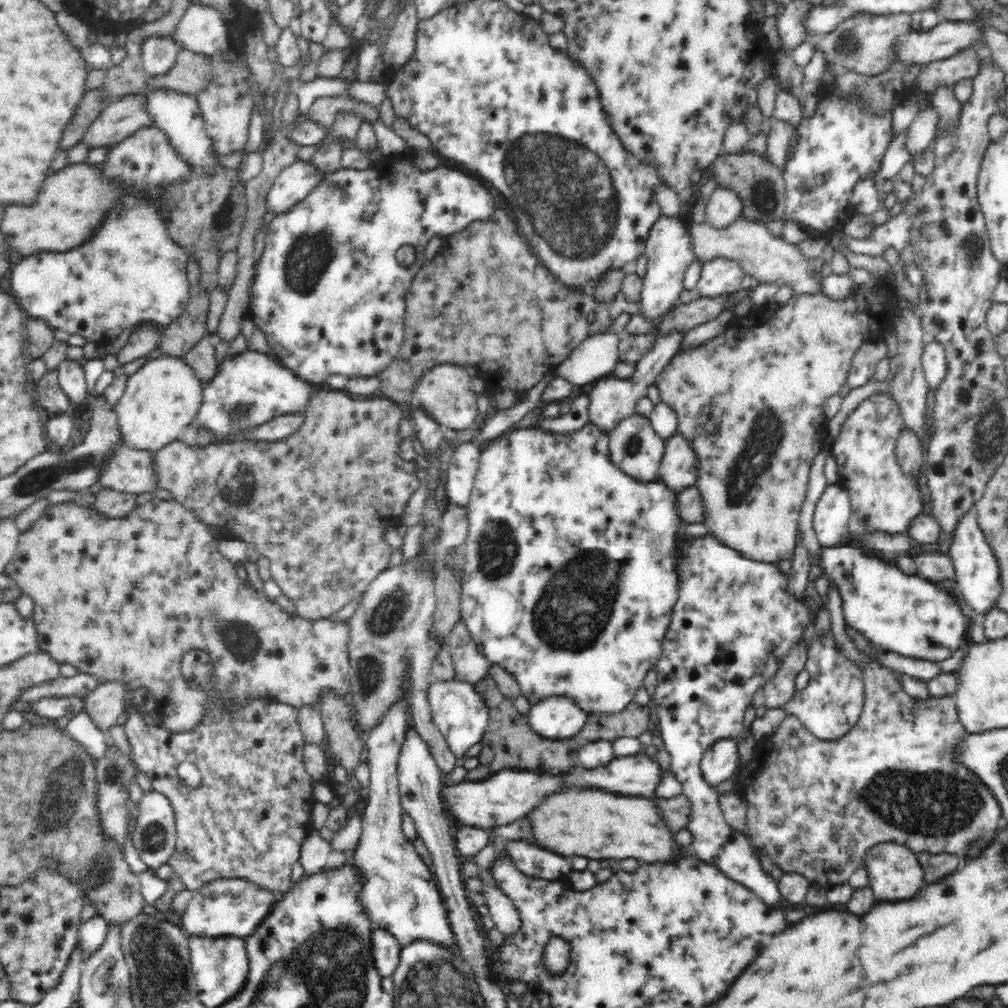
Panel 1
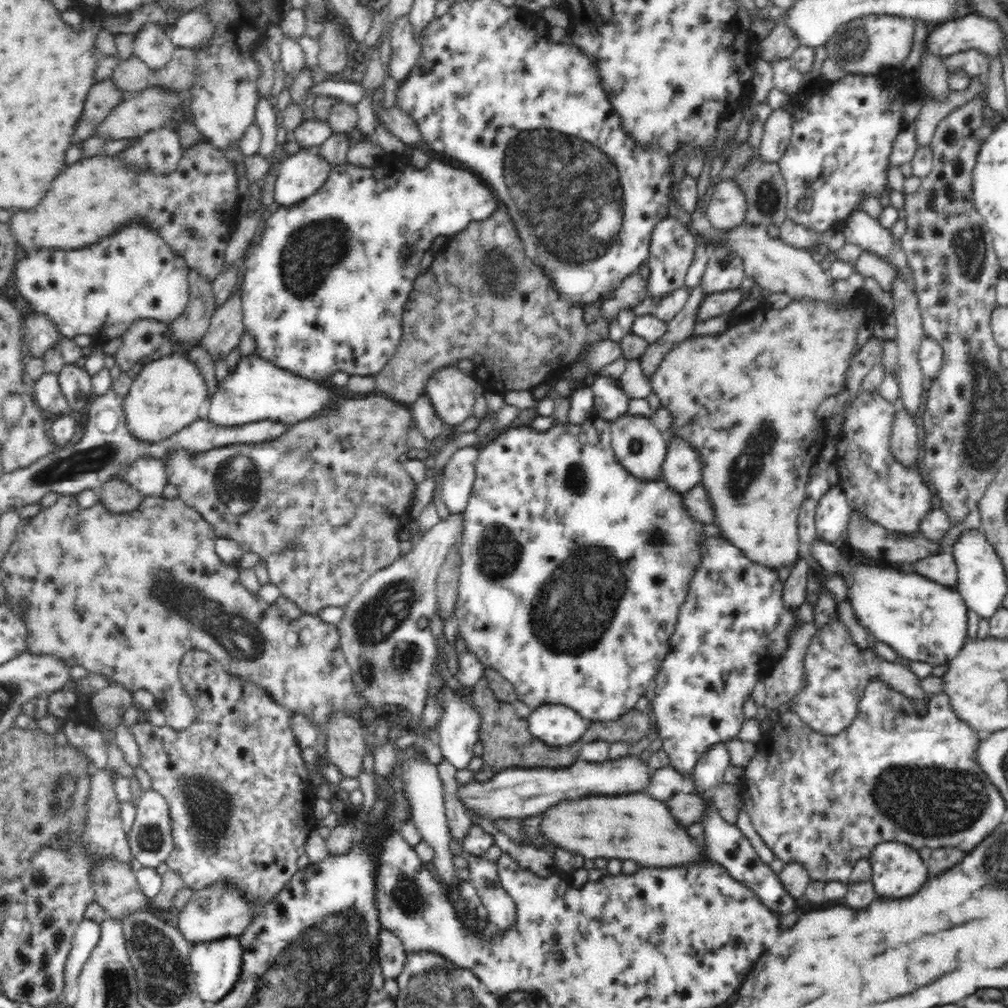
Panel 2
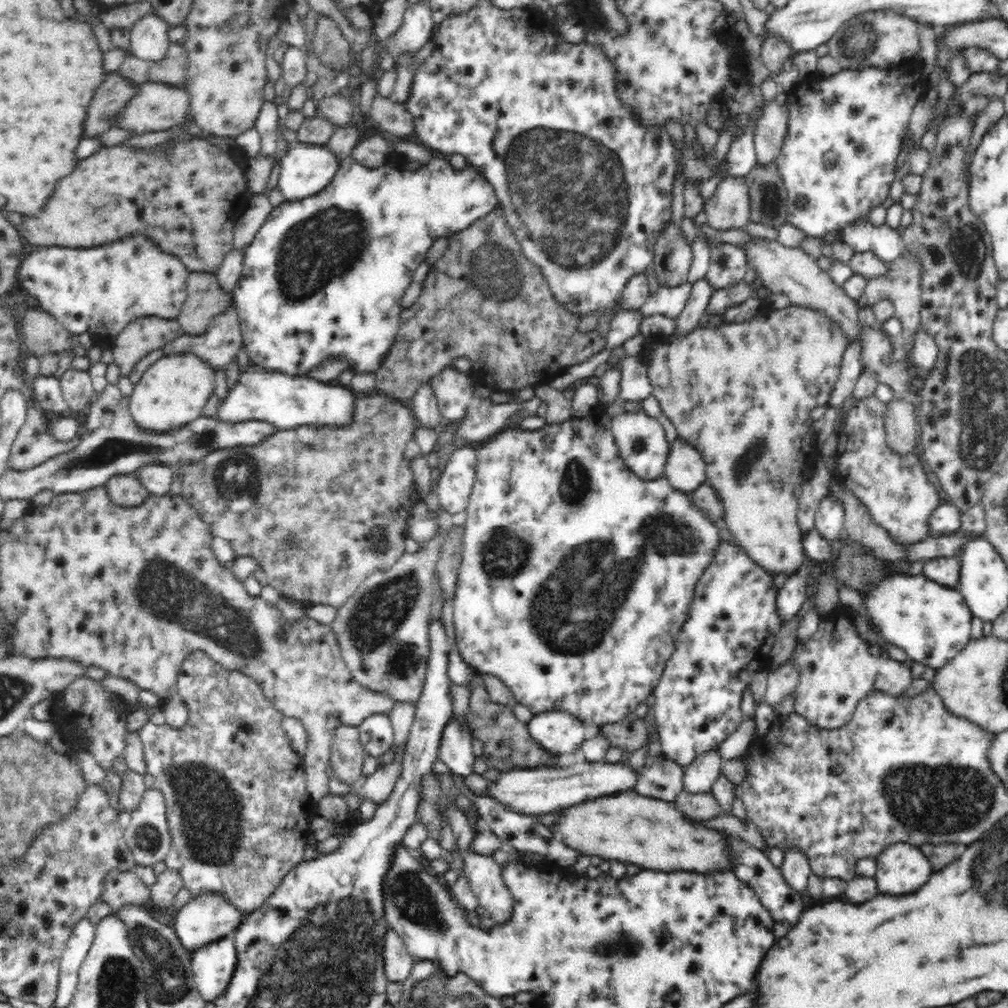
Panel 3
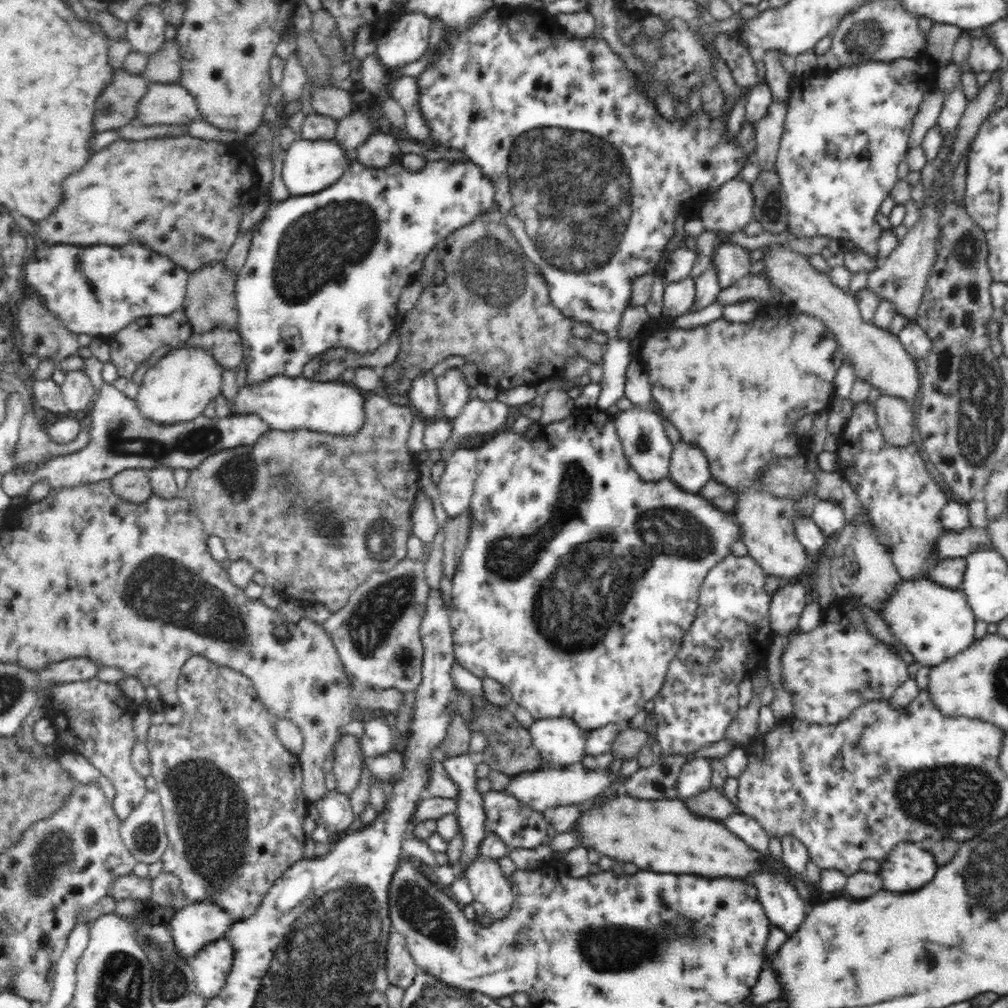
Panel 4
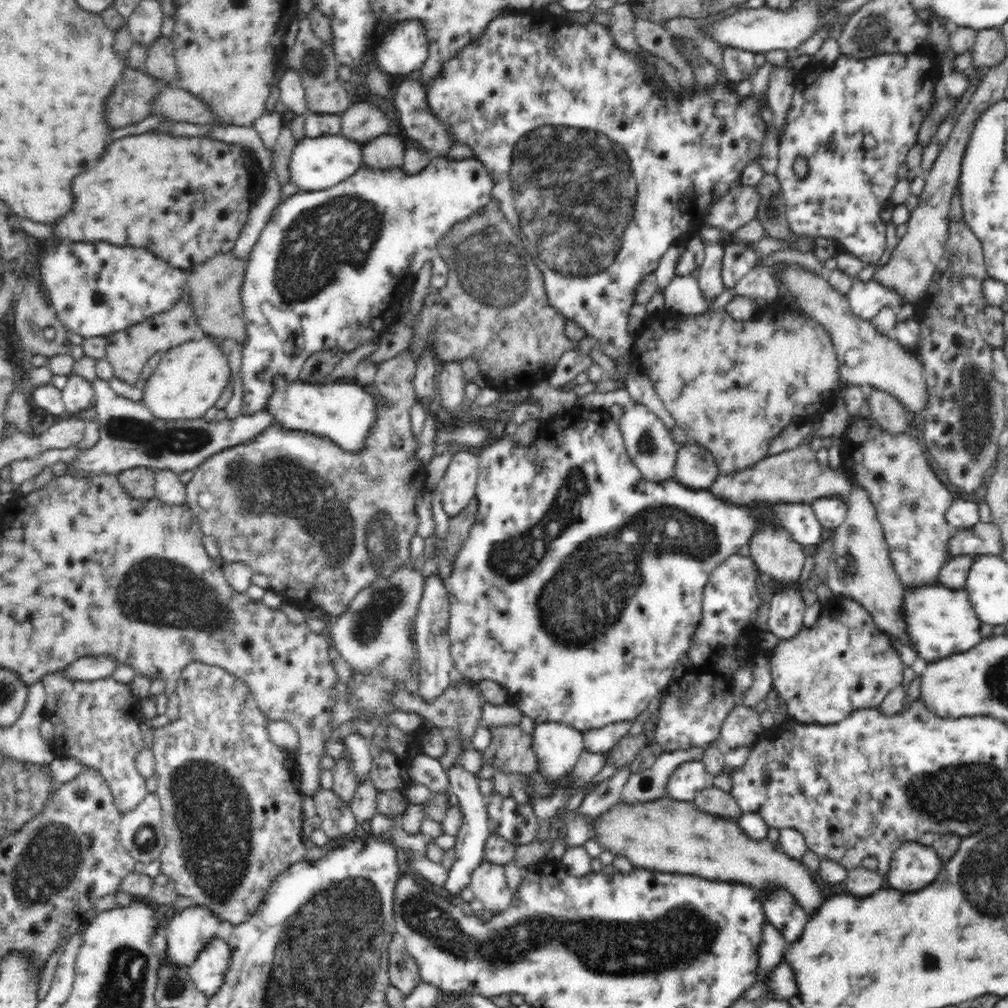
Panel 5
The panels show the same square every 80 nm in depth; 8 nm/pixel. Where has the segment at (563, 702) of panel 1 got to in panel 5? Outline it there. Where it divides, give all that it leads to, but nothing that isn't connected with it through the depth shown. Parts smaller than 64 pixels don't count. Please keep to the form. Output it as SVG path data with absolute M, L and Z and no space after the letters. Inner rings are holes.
M546 721L535 725L532 748L537 756L536 775L548 781L559 780L573 772L584 748L584 733L573 725Z

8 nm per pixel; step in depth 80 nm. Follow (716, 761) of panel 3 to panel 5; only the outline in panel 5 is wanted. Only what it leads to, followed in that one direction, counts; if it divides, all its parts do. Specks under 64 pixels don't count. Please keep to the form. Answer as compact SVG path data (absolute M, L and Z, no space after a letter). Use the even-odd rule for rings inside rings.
M687 761L677 766L666 783L665 797L672 800L694 801L708 787L708 773L700 761Z

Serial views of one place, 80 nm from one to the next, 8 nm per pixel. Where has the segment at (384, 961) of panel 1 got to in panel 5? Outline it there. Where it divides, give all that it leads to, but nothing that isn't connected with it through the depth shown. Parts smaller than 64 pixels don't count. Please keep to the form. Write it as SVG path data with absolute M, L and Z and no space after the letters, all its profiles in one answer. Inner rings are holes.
M394 932L389 944L389 981L408 996L421 980L418 965L406 948L406 941Z

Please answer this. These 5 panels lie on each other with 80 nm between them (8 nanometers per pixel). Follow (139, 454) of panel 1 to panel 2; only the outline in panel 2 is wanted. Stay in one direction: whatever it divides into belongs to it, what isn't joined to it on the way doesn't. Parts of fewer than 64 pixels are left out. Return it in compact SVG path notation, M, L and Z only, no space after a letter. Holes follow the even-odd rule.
M142 457L129 469L120 473L120 480L138 488L145 496L162 496L166 488L167 471L164 461L152 457Z

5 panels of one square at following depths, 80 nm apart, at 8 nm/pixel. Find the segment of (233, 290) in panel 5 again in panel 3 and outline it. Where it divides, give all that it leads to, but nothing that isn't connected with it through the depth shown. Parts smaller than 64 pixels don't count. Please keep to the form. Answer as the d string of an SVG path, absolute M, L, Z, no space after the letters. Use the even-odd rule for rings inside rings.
M198 271L191 272L187 276L187 300L183 304L180 319L180 326L184 329L186 335L193 334L198 336L204 334L210 326L210 322L218 316L222 316L226 310L235 306L233 300L233 291L226 293L220 283L218 283L216 272Z

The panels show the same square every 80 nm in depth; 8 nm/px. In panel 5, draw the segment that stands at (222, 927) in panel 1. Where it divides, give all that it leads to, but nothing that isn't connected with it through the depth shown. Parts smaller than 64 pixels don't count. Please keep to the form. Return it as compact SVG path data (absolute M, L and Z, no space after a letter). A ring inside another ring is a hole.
M200 905L177 910L162 929L168 948L164 960L170 965L188 968L206 943L215 938L220 923L220 917Z

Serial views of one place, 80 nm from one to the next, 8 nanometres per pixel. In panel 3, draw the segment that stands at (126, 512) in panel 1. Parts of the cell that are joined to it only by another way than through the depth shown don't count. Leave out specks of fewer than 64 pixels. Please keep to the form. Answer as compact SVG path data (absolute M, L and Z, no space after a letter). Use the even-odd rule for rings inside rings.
M132 472L113 476L105 484L105 489L108 491L111 501L120 507L139 506L150 495L141 478Z

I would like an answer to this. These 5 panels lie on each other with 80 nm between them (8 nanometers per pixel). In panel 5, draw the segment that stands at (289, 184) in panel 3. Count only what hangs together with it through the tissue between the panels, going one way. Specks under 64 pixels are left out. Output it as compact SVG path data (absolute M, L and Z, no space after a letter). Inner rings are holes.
M341 133L316 138L304 137L294 147L289 163L292 182L302 186L302 190L327 189L346 180L346 177L352 176L355 172L358 172L359 168L364 166L363 144L351 138L346 138Z

